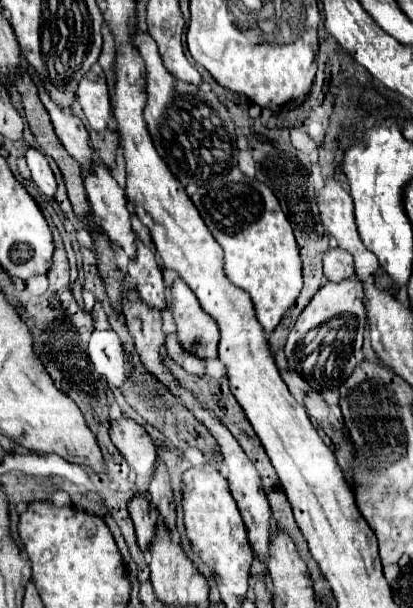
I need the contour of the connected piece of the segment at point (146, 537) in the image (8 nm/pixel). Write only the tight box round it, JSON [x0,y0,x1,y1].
[129,497,157,553]

